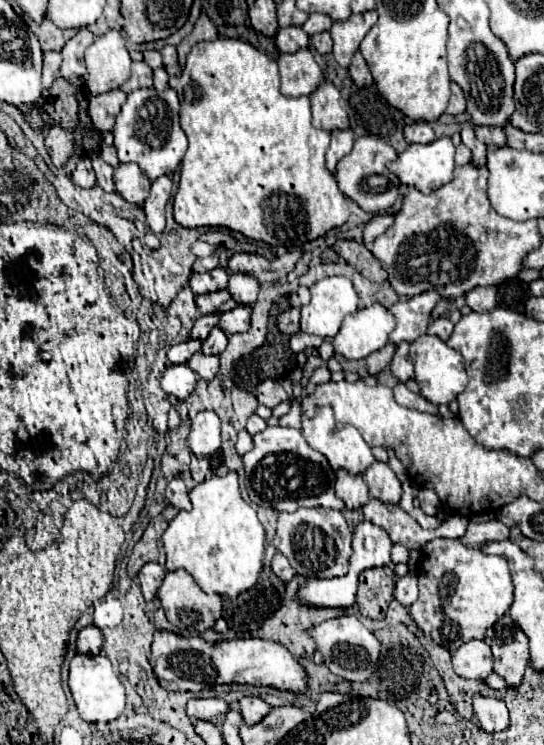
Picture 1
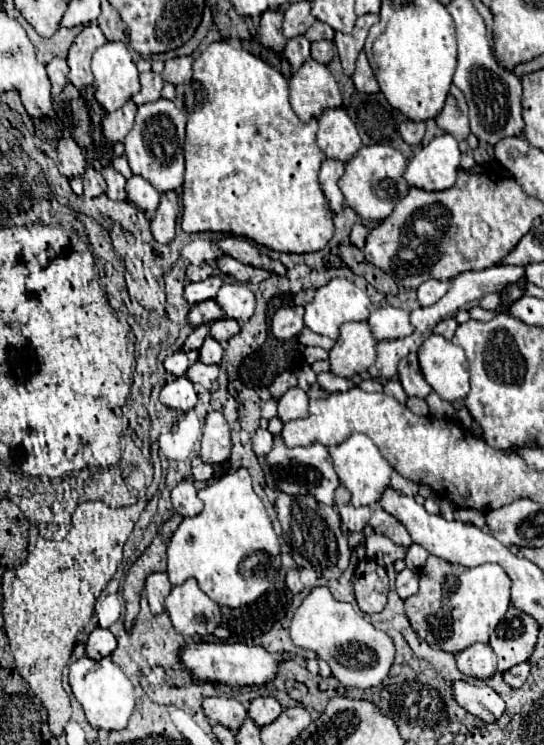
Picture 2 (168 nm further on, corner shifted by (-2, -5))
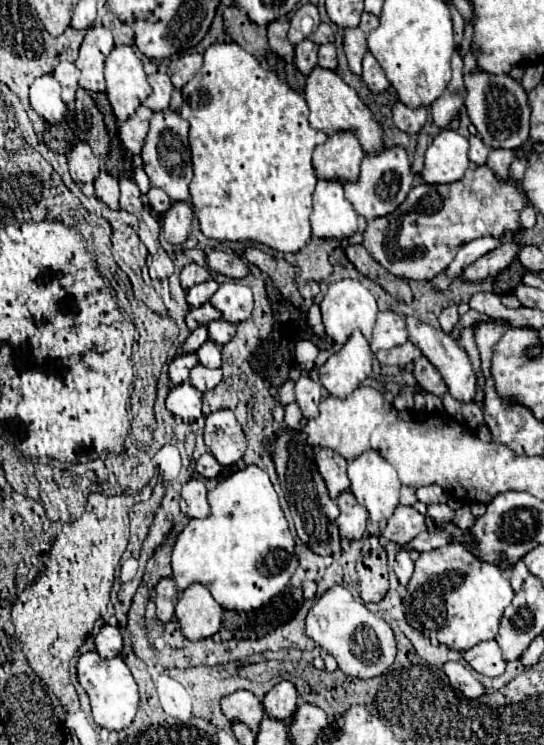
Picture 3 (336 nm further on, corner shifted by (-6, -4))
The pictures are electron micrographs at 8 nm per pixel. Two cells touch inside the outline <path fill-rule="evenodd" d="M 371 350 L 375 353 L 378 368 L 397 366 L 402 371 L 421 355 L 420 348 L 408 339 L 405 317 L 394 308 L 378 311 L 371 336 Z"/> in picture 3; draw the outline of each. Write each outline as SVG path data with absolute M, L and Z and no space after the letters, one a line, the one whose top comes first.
M394 308L378 311L376 325L371 336L371 350L389 350L408 341L408 330L405 317Z
M408 339L405 344L399 344L399 346L394 346L389 350L378 350L375 353L375 359L378 368L381 366L397 366L404 371L407 364L415 362L420 355L420 348Z

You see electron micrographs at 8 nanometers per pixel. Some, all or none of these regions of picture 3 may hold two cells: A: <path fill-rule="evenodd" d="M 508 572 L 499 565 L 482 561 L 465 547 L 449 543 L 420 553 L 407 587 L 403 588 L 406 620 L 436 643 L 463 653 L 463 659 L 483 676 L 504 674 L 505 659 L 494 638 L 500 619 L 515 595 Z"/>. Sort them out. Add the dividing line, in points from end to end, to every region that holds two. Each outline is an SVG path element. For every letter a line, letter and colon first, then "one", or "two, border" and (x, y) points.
A: two, border (493, 639), (479, 641), (463, 653)

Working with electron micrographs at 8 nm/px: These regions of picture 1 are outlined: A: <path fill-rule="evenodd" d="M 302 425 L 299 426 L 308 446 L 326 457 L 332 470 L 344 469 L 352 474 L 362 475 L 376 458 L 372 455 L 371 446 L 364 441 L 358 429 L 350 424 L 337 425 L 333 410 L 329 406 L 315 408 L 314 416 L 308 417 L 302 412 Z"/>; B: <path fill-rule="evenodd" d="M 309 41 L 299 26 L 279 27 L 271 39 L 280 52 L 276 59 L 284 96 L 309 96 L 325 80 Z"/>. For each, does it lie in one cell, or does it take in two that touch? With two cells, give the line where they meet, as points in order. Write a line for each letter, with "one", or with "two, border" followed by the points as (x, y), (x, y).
A: one
B: two, border (309, 47), (294, 51), (280, 53)

